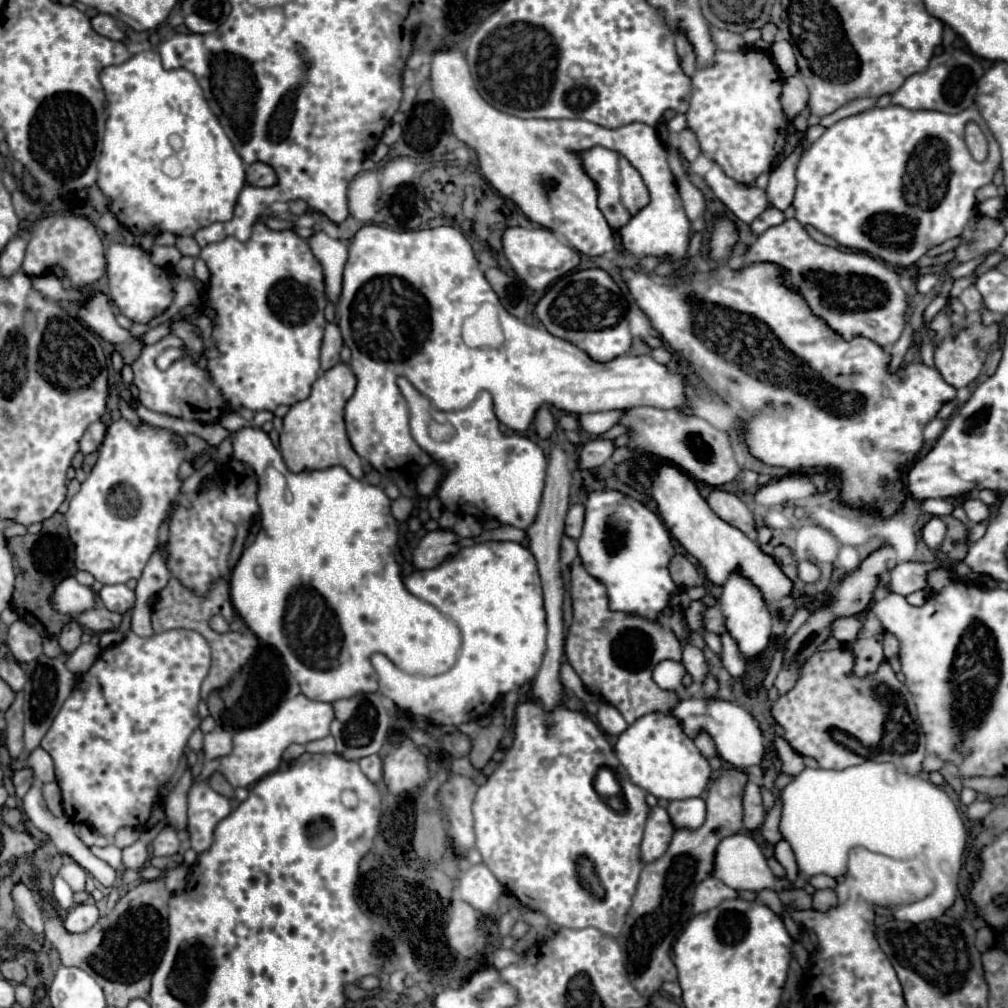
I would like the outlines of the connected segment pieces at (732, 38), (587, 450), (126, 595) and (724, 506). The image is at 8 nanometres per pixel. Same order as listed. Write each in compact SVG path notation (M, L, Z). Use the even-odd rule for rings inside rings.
M711 26L711 38L719 50L739 50L745 46L743 36L737 36L735 32L721 32L721 28L713 26Z
M591 440L581 448L577 468L581 470L593 470L601 464L605 464L613 454L613 442L611 440Z
M115 584L115 586L103 586L99 592L99 598L103 600L105 608L111 612L127 612L135 604L135 592L129 590L125 584Z
M713 490L707 498L707 504L727 524L731 524L743 532L751 532L755 528L755 520L753 520L751 510L735 494L729 494L723 490Z

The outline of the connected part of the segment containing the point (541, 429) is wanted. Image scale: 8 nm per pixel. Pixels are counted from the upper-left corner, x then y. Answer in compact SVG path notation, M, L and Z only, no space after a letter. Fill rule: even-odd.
M543 406L543 408L537 410L535 430L537 430L537 436L543 438L543 440L547 440L547 438L553 434L553 430L555 430L555 418L553 418L553 414L549 412L547 406Z

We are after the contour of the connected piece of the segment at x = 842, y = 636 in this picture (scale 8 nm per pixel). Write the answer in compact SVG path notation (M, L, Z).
M839 618L833 622L833 638L843 644L853 644L861 632L861 618Z

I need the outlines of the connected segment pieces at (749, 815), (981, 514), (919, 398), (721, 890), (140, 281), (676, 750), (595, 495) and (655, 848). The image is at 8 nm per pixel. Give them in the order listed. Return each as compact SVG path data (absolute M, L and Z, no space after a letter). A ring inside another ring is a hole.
M747 782L747 786L745 786L743 810L745 810L743 824L745 824L747 830L755 830L765 820L763 800L761 800L761 788L755 782Z
M967 498L965 502L963 502L963 508L965 508L965 512L967 512L967 516L969 516L969 520L973 522L973 524L977 524L977 522L985 522L985 520L989 520L989 506L985 506L981 500L971 500L971 498Z
M717 216L713 232L711 232L709 242L707 242L709 258L715 262L713 272L717 274L717 280L715 280L715 276L709 276L707 280L683 280L683 282L673 282L673 284L659 284L651 278L651 274L647 270L643 270L639 266L637 268L619 268L619 270L621 270L623 280L627 282L627 288L631 292L631 296L635 298L637 306L647 314L647 318L651 320L651 326L669 344L669 348L673 352L677 352L679 356L683 356L683 360L689 366L697 366L703 374L707 374L709 380L713 382L717 394L729 396L729 398L737 400L747 412L753 412L753 416L749 416L749 420L747 420L743 436L745 436L745 442L749 446L749 452L757 460L761 460L767 466L783 466L783 468L789 468L789 470L817 468L817 466L825 468L825 470L831 470L839 478L839 494L835 498L839 504L849 504L849 506L867 510L869 514L875 514L879 518L893 516L903 506L903 502L907 498L901 468L907 466L909 462L913 462L919 456L919 452L923 450L923 430L925 430L925 426L929 424L929 420L935 418L935 414L941 410L943 404L947 404L949 400L953 400L957 396L957 390L939 376L937 368L929 368L923 362L911 362L909 366L899 368L895 374L891 374L889 372L891 356L883 350L883 346L873 344L873 340L865 340L863 336L855 336L853 340L841 340L841 336L837 336L837 332L833 332L829 328L829 324L825 324L825 320L821 320L819 316L813 316L813 312L809 312L809 304L805 304L805 298L797 290L789 288L783 282L785 270L781 266L771 264L771 262L755 262L755 264L749 264L741 270L729 268L727 262L729 262L729 256L731 256L731 252L737 244L737 240L739 240L739 230L737 230L735 222L731 222L727 216ZM865 440L871 442L871 452L869 454L863 450Z
M709 876L707 880L703 880L693 896L693 912L701 914L707 912L715 906L719 906L723 900L729 898L737 898L737 892L725 884L721 884L721 880L717 880L715 876Z
M115 242L107 250L107 286L113 304L127 316L131 322L149 324L155 316L165 312L173 304L173 274L169 268L159 268L151 262L149 252L139 246L127 246Z
M651 712L637 718L617 740L615 754L627 770L633 784L663 800L681 800L701 796L711 778L711 766L685 736L681 720L671 712Z
M617 490L591 492L585 500L585 528L577 540L577 550L585 570L607 586L611 610L665 624L661 612L677 592L669 574L669 560L675 550L667 528L647 506Z
M655 806L649 810L647 816L647 824L645 824L645 834L643 834L643 842L641 842L641 856L645 862L653 862L657 860L665 848L669 846L671 838L673 838L673 824L669 820L669 814L665 808Z

